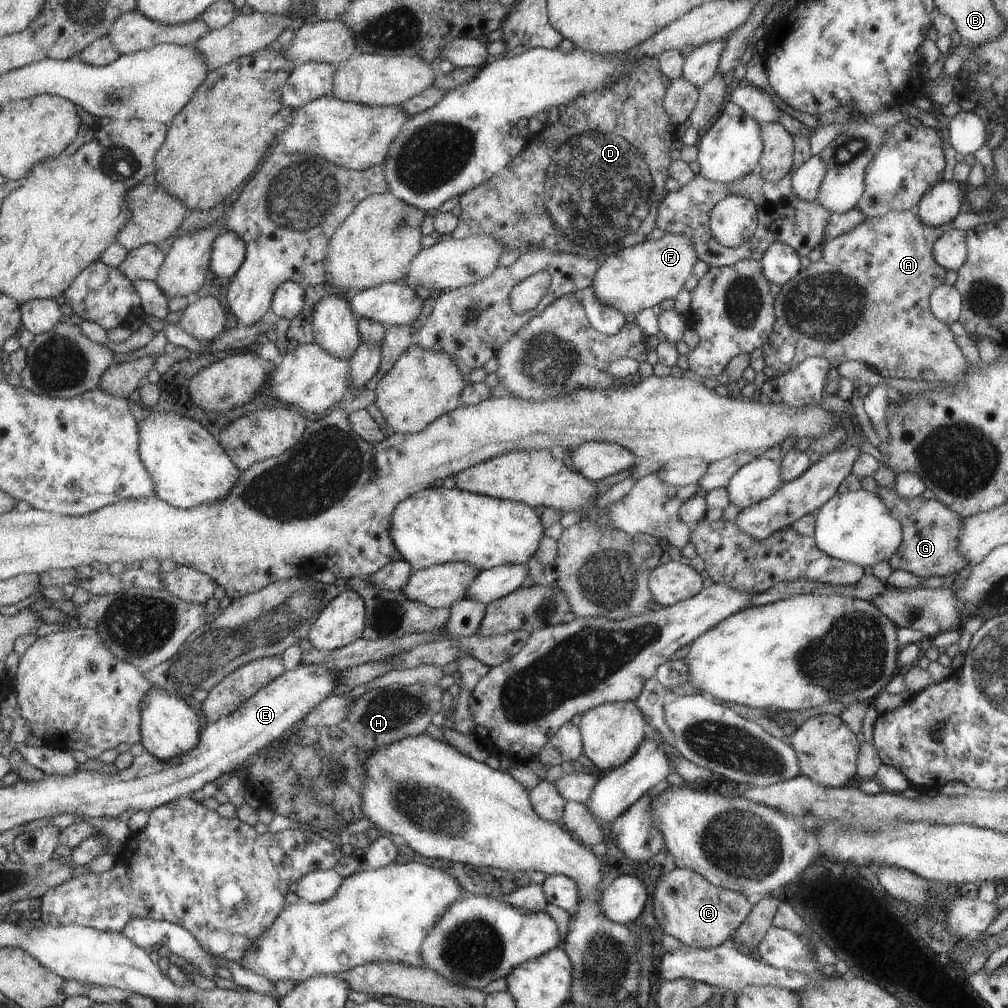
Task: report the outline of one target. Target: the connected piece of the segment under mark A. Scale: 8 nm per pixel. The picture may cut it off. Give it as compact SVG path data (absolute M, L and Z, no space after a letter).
M915 209L905 211L889 211L883 216L867 217L863 222L859 222L855 228L840 234L819 248L821 258L816 262L810 262L806 268L800 268L800 272L790 278L785 284L779 288L776 301L773 306L776 308L776 324L773 325L773 332L768 336L768 340L761 347L764 356L764 370L768 374L779 375L787 372L789 368L797 366L799 362L803 362L803 358L819 356L826 358L831 366L836 367L845 361L859 361L863 364L871 364L870 368L874 369L883 378L909 378L909 380L923 380L923 382L941 382L949 384L957 384L963 382L963 374L965 374L965 357L961 354L957 344L955 344L955 335L949 330L949 325L941 322L928 307L928 298L937 286L944 284L946 270L936 262L932 255L932 246L943 231L939 227L923 226L921 220L917 218Z

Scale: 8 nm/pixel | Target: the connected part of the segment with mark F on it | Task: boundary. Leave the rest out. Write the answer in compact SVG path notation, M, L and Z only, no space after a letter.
M665 233L658 239L624 247L610 254L608 259L600 260L592 280L595 298L603 306L611 306L624 315L655 308L665 298L674 298L683 288L697 259L696 247L683 234Z

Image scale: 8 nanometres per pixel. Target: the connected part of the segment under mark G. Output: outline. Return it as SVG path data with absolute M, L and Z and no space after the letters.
M878 486L875 494L888 507L889 514L896 518L903 531L904 540L899 548L889 558L888 564L891 570L902 570L910 572L921 579L929 576L948 576L958 572L969 564L963 556L956 553L957 540L960 537L959 516L944 503L934 497L922 499L901 498L892 487Z

